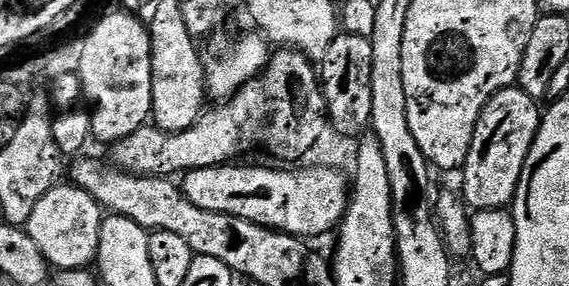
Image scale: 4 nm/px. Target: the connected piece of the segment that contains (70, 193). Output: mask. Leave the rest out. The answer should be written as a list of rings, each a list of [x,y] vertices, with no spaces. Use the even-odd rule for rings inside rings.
[[[62,182],[58,187],[48,190],[40,202],[36,202],[36,210],[32,210],[32,218],[24,225],[24,230],[40,246],[47,265],[58,268],[86,268],[95,263],[100,242],[100,230],[104,219],[104,210],[82,188],[74,187],[73,183]]]

